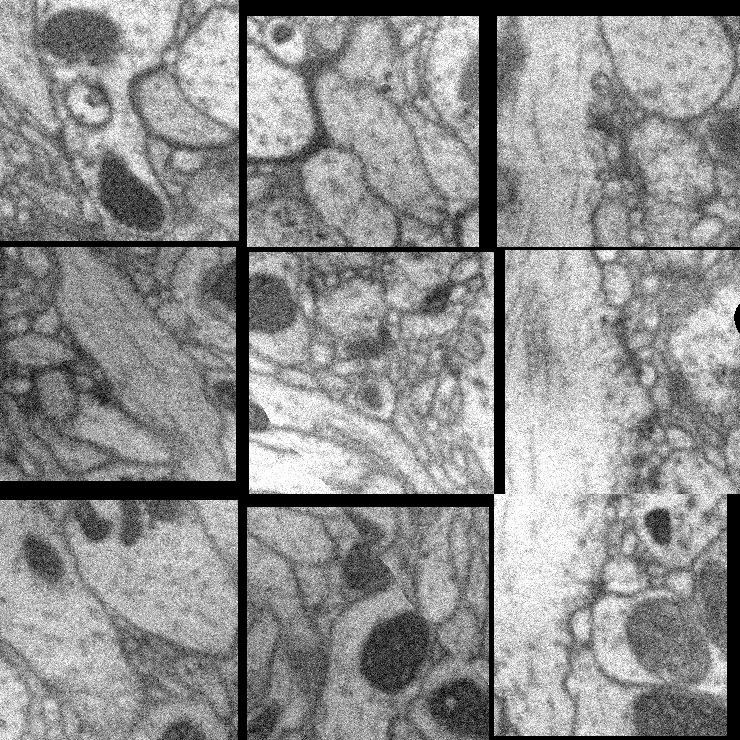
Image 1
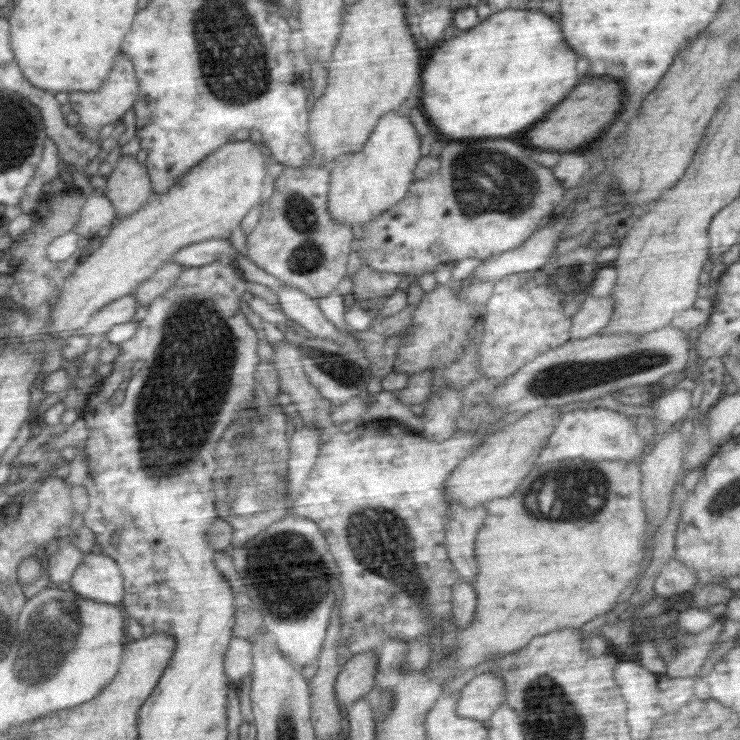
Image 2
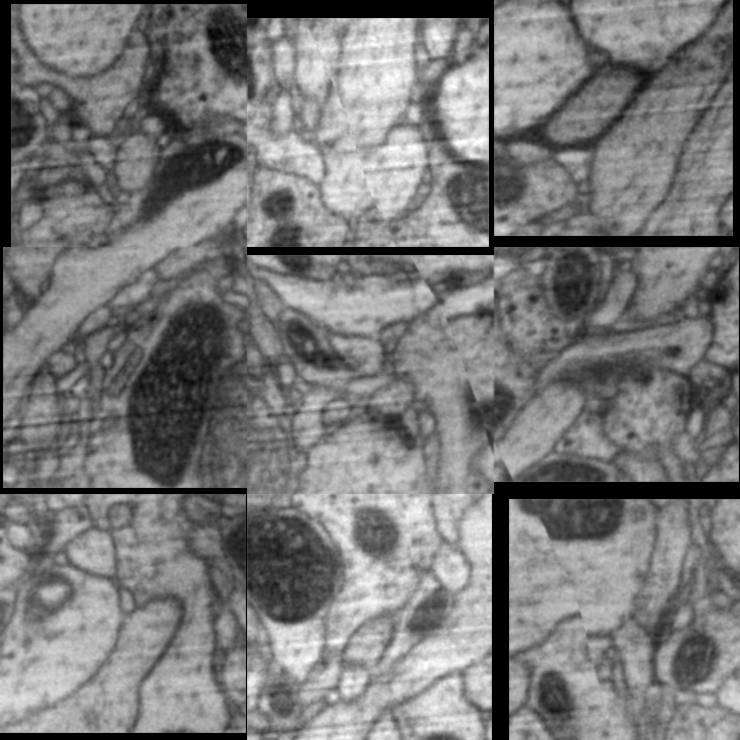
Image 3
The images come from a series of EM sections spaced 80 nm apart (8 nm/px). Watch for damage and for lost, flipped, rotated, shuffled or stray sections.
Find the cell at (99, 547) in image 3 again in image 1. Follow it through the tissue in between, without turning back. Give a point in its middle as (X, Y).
(622, 575)

